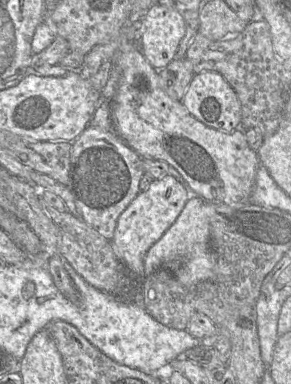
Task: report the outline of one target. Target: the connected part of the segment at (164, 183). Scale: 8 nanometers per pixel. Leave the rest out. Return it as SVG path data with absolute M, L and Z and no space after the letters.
M171 175L154 179L146 191L140 192L119 216L111 240L116 257L135 277L145 278L144 258L148 250L163 236L182 212L191 196L197 196Z

